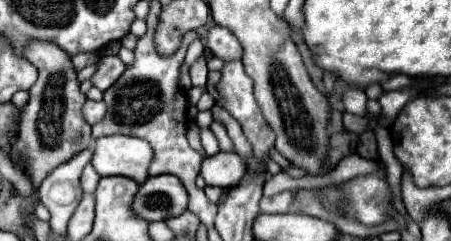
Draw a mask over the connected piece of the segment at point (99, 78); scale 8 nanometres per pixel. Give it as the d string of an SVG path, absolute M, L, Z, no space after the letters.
M103 55L97 61L97 71L91 83L97 89L105 91L109 89L109 85L113 85L113 81L117 81L117 77L121 77L123 71L125 71L125 63L117 55Z

